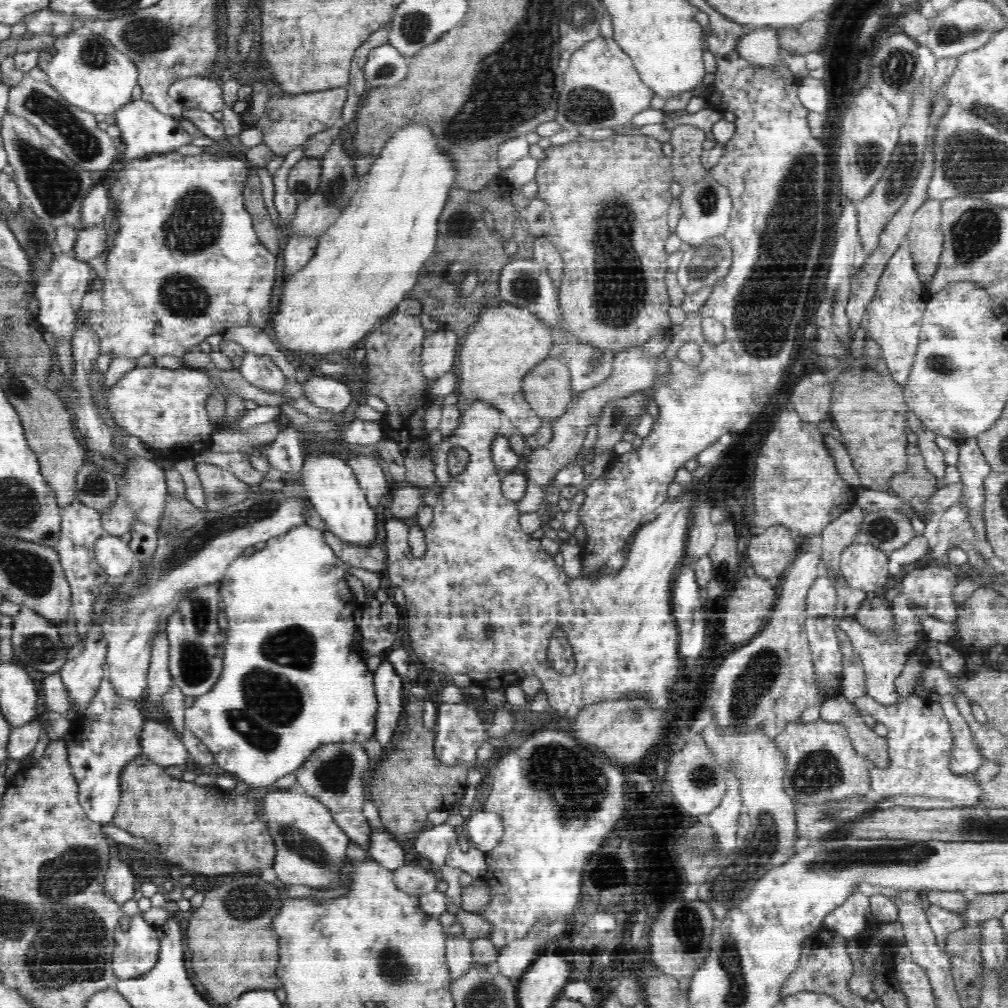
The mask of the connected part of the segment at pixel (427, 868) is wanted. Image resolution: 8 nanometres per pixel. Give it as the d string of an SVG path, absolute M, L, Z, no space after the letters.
M417 858L395 870L393 877L400 890L412 897L422 897L437 889L440 876L436 871L429 863Z

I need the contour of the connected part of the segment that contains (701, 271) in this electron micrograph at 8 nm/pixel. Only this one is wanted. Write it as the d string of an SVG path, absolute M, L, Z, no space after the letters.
M716 234L698 243L689 245L683 252L682 266L676 273L680 286L685 293L695 294L705 286L714 286L724 279L732 268L733 250L724 234Z

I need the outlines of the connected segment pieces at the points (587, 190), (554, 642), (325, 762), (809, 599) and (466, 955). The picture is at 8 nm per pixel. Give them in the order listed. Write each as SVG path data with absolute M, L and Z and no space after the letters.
M580 134L571 138L567 144L544 148L544 158L537 162L535 168L535 181L538 185L537 197L550 207L553 216L553 225L547 230L544 237L554 246L564 263L564 274L562 274L559 293L560 309L566 316L568 329L572 330L572 333L576 336L584 338L584 343L598 345L600 349L612 349L619 352L642 346L658 334L667 334L672 326L670 317L668 317L668 311L672 305L665 282L666 273L670 271L667 264L668 256L664 251L664 245L668 236L670 236L668 209L673 199L670 194L672 171L670 171L671 158L664 155L662 145L663 143L656 138L644 134L617 134L604 140L596 140L593 137L587 138Z
M556 626L548 638L544 661L558 673L574 673L576 661L572 650L564 629Z
M338 740L322 744L312 752L312 755L298 768L295 773L288 774L277 780L270 790L292 790L297 788L306 796L318 799L332 814L334 821L345 830L352 844L366 852L371 858L373 831L363 816L364 788L370 758L366 753L364 743L359 740Z
M819 575L808 588L805 598L805 611L808 617L832 617L836 608L836 589L833 581Z
M448 936L445 942L445 963L452 982L463 977L475 965L472 945L464 936Z

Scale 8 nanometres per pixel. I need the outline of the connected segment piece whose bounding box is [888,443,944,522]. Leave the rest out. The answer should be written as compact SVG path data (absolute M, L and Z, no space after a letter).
M910 443L906 444L907 464L905 468L902 468L900 472L892 472L889 480L889 492L896 495L902 503L908 505L912 515L917 515L924 522L928 522L930 514L935 512L934 508L931 508L931 500L934 498L936 492L944 486L936 478L935 474L932 474L930 468L927 467L927 457L923 455L921 448Z

